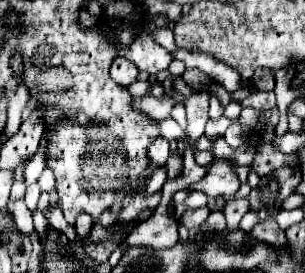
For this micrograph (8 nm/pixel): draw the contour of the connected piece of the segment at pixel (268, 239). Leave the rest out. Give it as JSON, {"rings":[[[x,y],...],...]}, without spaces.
{"rings":[[[269,218],[265,223],[259,223],[251,229],[251,235],[259,241],[265,241],[267,245],[273,245],[277,249],[287,249],[287,235],[285,229],[277,225],[274,218]]]}

